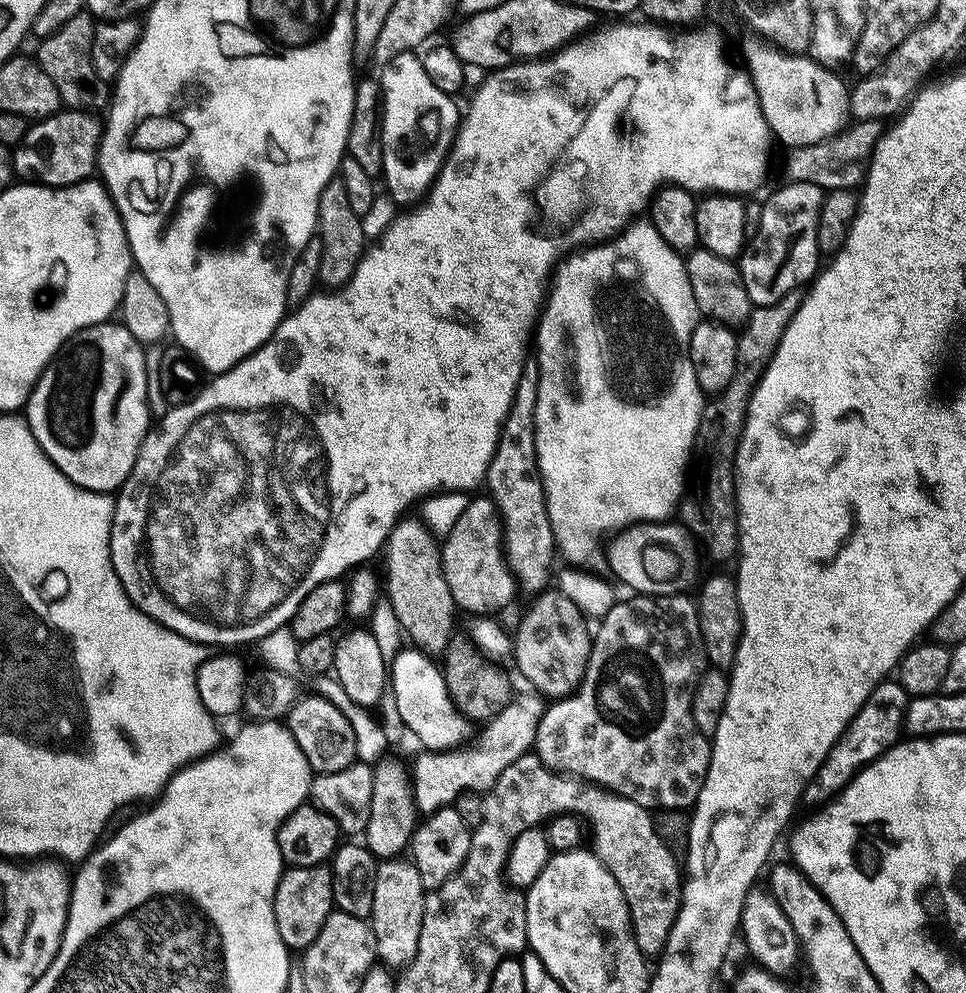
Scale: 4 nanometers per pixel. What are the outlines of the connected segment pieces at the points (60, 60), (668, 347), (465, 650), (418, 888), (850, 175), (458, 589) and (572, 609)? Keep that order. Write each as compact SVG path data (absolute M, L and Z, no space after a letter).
M81 10L66 26L59 28L54 34L43 37L39 41L40 49L34 52L37 64L50 74L50 82L58 90L63 107L68 110L97 110L103 109L110 100L109 85L94 70L92 61L92 43L96 24L87 11Z
M636 218L615 236L565 255L562 262L556 264L550 277L546 303L534 332L534 359L540 365L538 406L534 406L536 462L540 466L544 496L548 500L548 517L552 532L556 535L557 549L562 556L564 552L568 559L565 561L581 568L596 570L603 563L601 545L596 545L597 536L603 532L610 534L627 528L630 522L667 521L668 511L677 507L676 496L684 492L684 467L687 464L689 467L694 452L694 433L700 425L702 411L702 393L698 378L694 378L694 362L690 362L690 338L694 334L694 326L702 319L702 313L698 310L698 302L694 302L694 290L690 290L690 282L685 277L684 262L685 257L669 248L662 234L652 230L651 219Z
M453 635L448 641L448 646L442 653L442 671L446 690L461 716L469 721L493 720L512 701L514 695L512 684L507 676L496 668L499 667L495 663L487 662L463 635Z
M393 858L377 863L374 910L370 923L376 939L376 954L381 965L392 970L403 970L416 957L418 934L422 934L425 895L426 889L422 886L422 878L418 878L418 870L411 859Z
M857 120L849 123L836 136L814 142L810 146L793 148L787 153L788 161L784 164L786 177L791 182L814 182L814 186L825 190L855 189L863 181L866 165L885 131L885 125L879 120Z
M473 495L468 501L466 510L458 517L454 530L443 537L440 544L440 561L446 578L446 586L450 586L450 594L454 598L457 609L464 608L468 614L476 616L492 616L500 614L518 592L518 581L513 575L504 552L504 529L500 513L491 495Z
M545 590L533 600L536 601L525 610L516 632L514 628L516 668L539 695L545 698L570 696L579 686L592 653L593 633L590 628L588 632L589 621L559 590Z

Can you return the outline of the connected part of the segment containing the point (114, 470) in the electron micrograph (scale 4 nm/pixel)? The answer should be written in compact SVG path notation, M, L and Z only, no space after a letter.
M113 322L94 324L91 328L83 328L80 332L76 333L76 335L56 353L55 358L51 360L47 368L45 368L44 373L40 376L39 382L36 383L34 390L28 396L26 405L28 425L34 434L34 438L38 442L38 446L46 454L46 458L50 458L50 462L54 462L54 466L58 466L58 470L62 470L62 474L66 474L66 478L70 478L70 482L74 482L78 487L85 488L91 492L106 492L109 494L119 490L126 482L130 470L134 470L134 462L138 458L138 450L150 431L150 423L148 424L150 409L148 407L148 383L146 382L144 348L133 338L130 330L124 328L123 323L112 323Z

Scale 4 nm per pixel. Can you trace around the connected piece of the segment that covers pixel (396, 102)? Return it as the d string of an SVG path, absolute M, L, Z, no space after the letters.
M436 46L430 49L419 60L416 52L403 52L398 54L389 64L379 69L378 79L382 93L382 154L384 155L384 171L382 184L388 187L392 200L396 204L412 206L423 201L436 175L442 170L449 152L452 151L452 142L456 138L456 129L460 127L462 119L461 109L456 109L456 104L447 94L458 91L466 84L466 66L460 60L451 46Z

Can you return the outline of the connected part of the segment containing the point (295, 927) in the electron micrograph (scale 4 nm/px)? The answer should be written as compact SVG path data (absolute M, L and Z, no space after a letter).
M328 864L302 866L301 868L285 867L278 876L278 890L274 894L274 922L278 922L278 934L290 950L309 948L318 938L318 930L333 912L334 886L332 870Z

